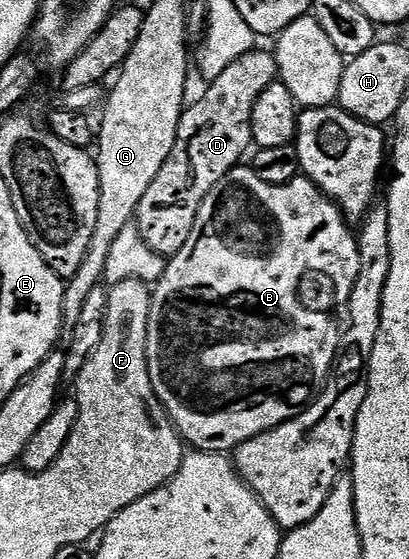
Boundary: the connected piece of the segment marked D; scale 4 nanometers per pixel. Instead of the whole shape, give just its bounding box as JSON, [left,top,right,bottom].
[134,48,279,256]

